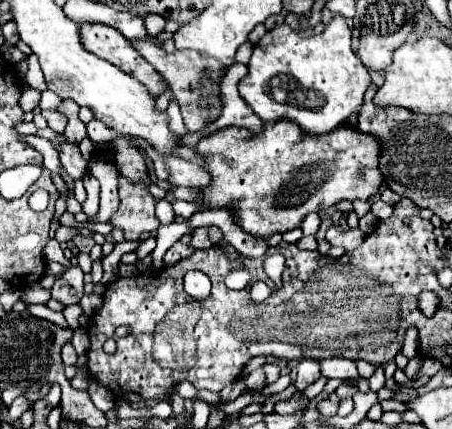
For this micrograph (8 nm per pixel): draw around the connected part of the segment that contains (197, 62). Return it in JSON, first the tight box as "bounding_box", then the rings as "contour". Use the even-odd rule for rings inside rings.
{"bounding_box":[131,38,227,132],"contour":[[[149,38],[131,40],[131,46],[167,80],[167,84],[171,86],[171,92],[173,92],[175,100],[177,100],[179,106],[181,106],[183,120],[185,120],[185,126],[189,128],[189,132],[201,130],[205,124],[213,122],[213,120],[221,114],[221,102],[219,102],[217,98],[213,100],[211,112],[201,110],[199,104],[197,104],[197,100],[199,100],[199,78],[201,78],[203,74],[209,74],[209,78],[219,78],[219,76],[223,74],[223,70],[227,70],[221,62],[217,62],[215,58],[203,58],[203,56],[199,56],[195,50],[175,50],[175,54],[167,54],[167,52],[163,52],[157,44],[153,44]]]}

